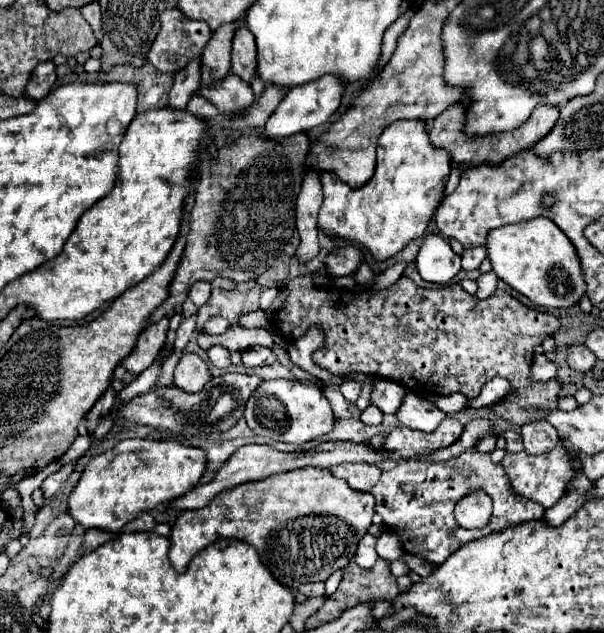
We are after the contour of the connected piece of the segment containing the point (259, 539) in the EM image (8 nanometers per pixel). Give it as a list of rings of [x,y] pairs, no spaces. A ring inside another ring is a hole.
[[[306,466],[292,472],[276,474],[258,482],[244,482],[230,490],[220,492],[200,510],[186,510],[178,516],[170,534],[170,562],[176,572],[184,572],[190,558],[204,546],[218,538],[238,538],[252,544],[258,550],[260,560],[268,566],[272,576],[288,588],[298,588],[308,582],[326,580],[334,570],[344,568],[356,554],[356,546],[368,532],[374,516],[374,496],[370,492],[358,492],[348,482],[336,478],[326,468]]]

